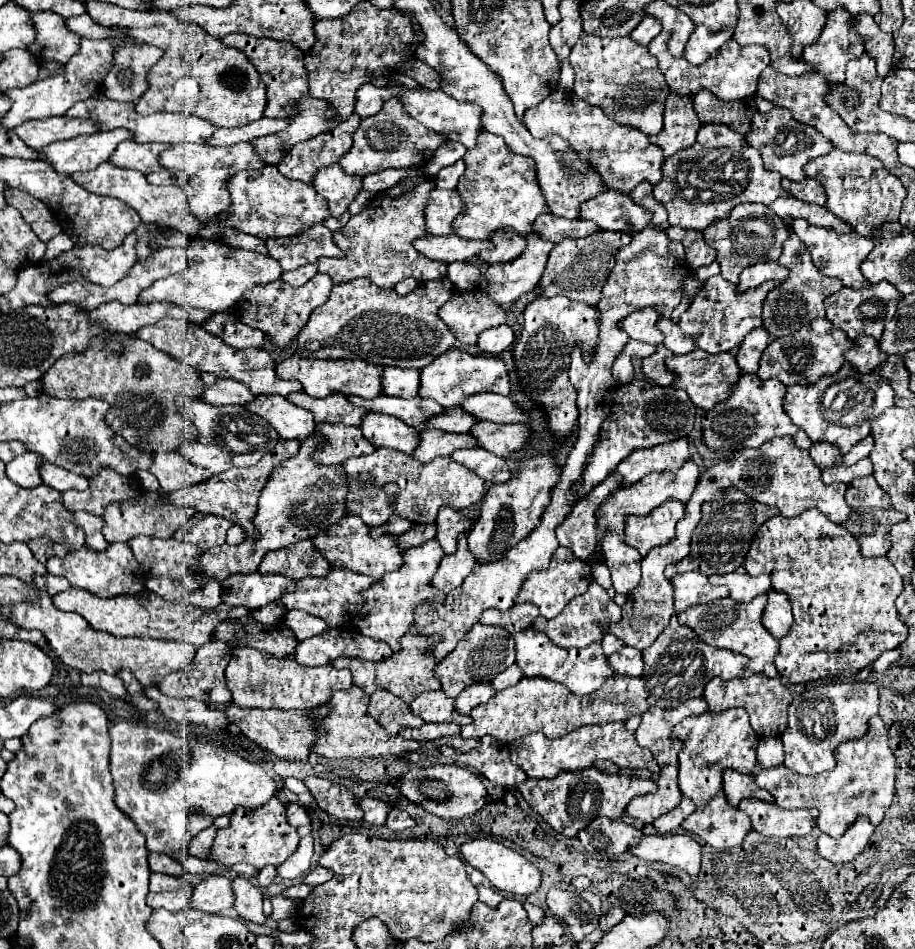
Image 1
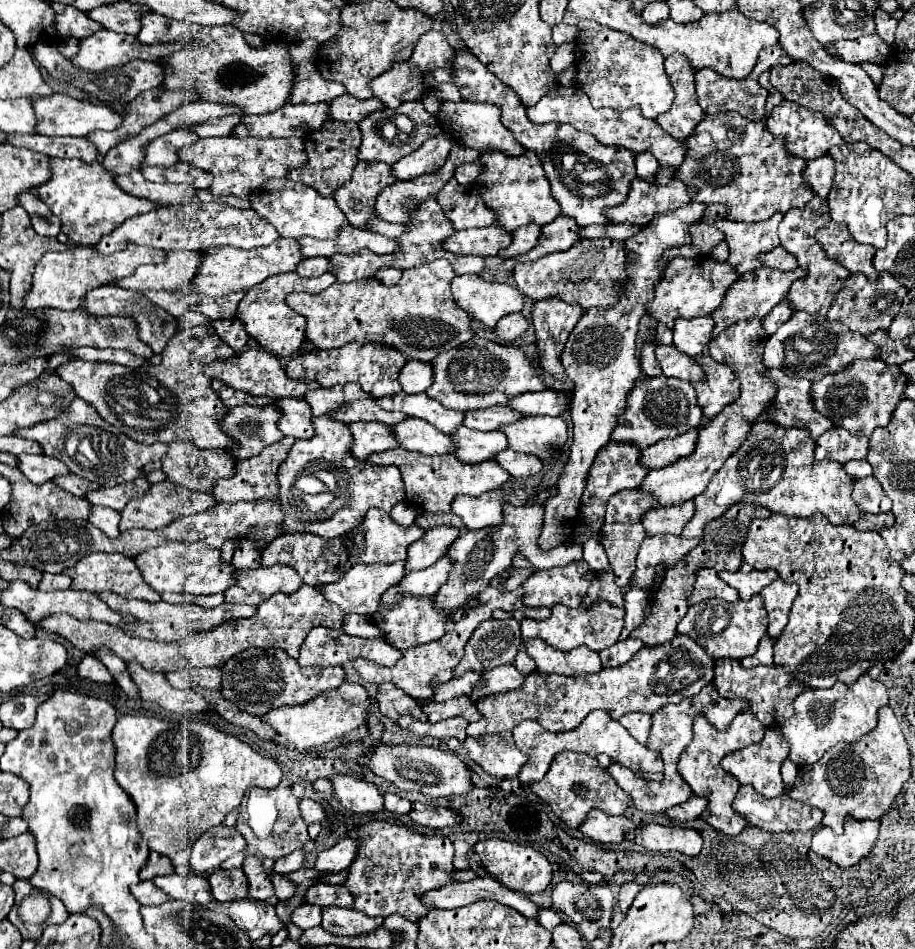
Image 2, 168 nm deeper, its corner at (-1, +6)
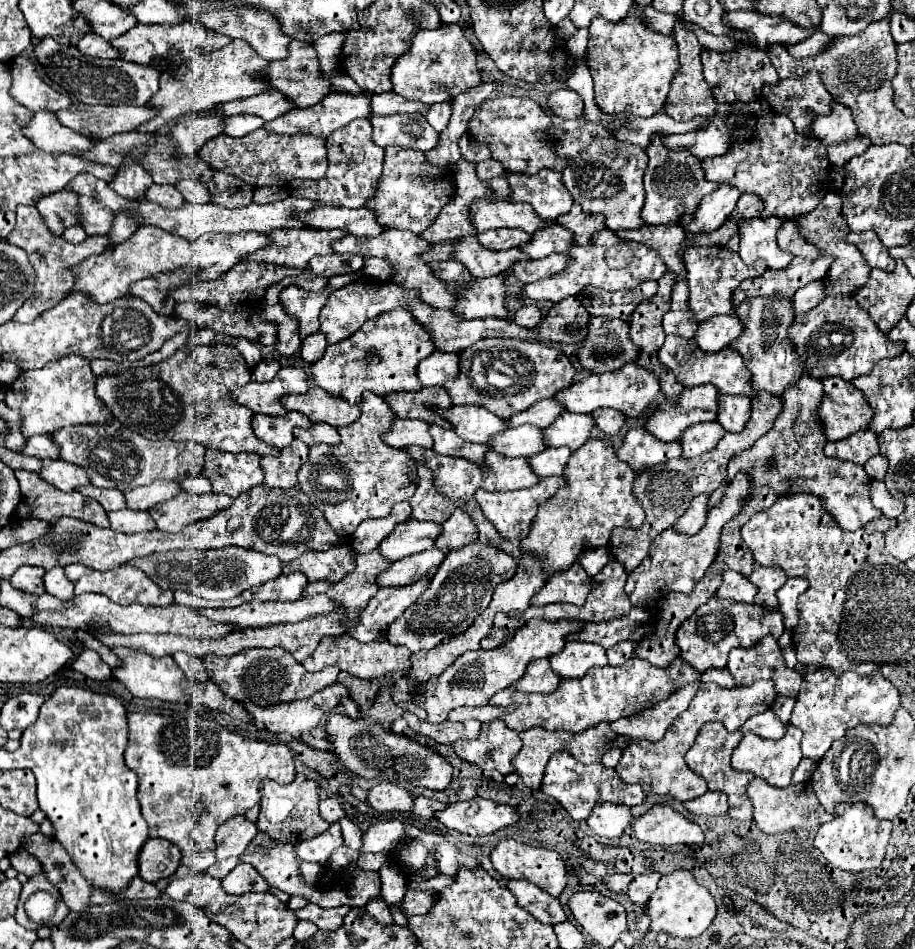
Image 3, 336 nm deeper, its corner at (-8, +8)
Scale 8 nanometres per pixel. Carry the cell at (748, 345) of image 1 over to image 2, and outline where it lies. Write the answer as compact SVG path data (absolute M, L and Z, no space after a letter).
M785 298L785 300L781 300L781 304L777 304L767 316L765 316L765 320L763 320L763 328L765 328L765 332L767 332L767 336L771 336L783 322L787 322L791 316L795 314L795 310L791 308L791 302Z

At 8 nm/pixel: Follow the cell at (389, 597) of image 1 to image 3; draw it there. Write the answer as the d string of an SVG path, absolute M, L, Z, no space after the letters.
M460 508L454 510L454 514L442 524L442 534L438 538L436 548L460 548L468 542L474 542L478 538L478 530L474 526L474 522L470 520L470 516L466 512L462 512Z

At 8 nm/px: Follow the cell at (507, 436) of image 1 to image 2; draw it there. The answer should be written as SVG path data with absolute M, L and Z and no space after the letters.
M529 416L527 420L519 420L519 424L507 424L501 432L507 434L513 450L535 454L541 460L559 454L569 438L567 424L559 416Z

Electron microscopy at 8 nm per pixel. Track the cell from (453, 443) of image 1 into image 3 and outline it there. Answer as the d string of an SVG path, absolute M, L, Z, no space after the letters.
M518 426L508 428L498 438L490 438L488 448L502 456L534 456L542 452L546 446L542 444L542 432L534 426Z

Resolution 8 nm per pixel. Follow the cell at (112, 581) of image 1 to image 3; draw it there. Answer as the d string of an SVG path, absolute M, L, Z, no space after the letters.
M70 564L64 568L66 578L74 584L74 594L84 594L84 592L100 592L106 594L112 602L116 604L142 604L142 606L170 606L174 602L174 596L170 590L160 590L158 584L154 584L142 570L132 568L128 564L122 564L114 570L98 572L90 570L90 566L82 564Z

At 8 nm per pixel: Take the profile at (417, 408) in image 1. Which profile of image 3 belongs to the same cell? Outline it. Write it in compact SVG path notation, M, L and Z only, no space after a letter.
M452 406L450 410L444 410L442 416L446 422L450 422L452 430L466 442L486 444L490 436L502 432L504 420L496 418L488 410L482 410L482 406Z

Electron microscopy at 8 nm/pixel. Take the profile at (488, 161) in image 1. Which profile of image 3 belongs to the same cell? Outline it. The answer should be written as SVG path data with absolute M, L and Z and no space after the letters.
M540 170L538 174L506 174L510 184L508 202L526 202L534 212L554 222L572 208L572 196L562 184L562 174L556 170Z

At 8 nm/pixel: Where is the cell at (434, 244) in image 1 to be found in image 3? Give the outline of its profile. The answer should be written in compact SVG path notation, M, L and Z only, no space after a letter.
M500 228L500 230L488 230L482 234L476 234L478 242L486 246L488 250L510 250L530 240L530 234L524 230L512 230L512 228Z

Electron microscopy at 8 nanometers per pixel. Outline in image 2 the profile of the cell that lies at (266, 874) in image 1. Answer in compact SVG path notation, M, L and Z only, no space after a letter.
M297 850L297 852L291 852L279 860L275 860L275 866L273 870L279 872L279 874L291 874L299 868L303 868L307 864L307 856L305 856L305 850Z

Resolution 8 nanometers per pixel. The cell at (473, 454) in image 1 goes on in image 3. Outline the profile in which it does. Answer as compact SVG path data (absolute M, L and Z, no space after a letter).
M546 448L542 454L534 454L528 458L530 468L540 476L560 476L568 458L570 458L570 450L568 448Z

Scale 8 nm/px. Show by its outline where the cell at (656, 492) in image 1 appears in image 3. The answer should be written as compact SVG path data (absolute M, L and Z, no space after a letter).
M782 296L750 298L750 300L746 300L738 306L736 314L742 322L742 334L734 342L730 342L730 348L736 350L744 358L746 368L752 374L752 378L750 378L750 386L752 386L750 398L754 400L762 392L768 392L770 396L780 398L784 394L786 386L794 386L794 382L804 372L802 370L804 358L800 358L796 354L794 344L786 338L786 330L788 330L790 322L794 320L790 298L782 298Z

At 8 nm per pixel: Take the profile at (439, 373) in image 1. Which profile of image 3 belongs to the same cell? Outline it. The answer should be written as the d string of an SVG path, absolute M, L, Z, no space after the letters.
M484 338L474 346L462 350L458 368L458 378L446 386L452 404L482 406L502 420L530 408L542 398L554 396L558 390L570 386L574 376L570 360L556 346L546 346L544 342L498 338Z

